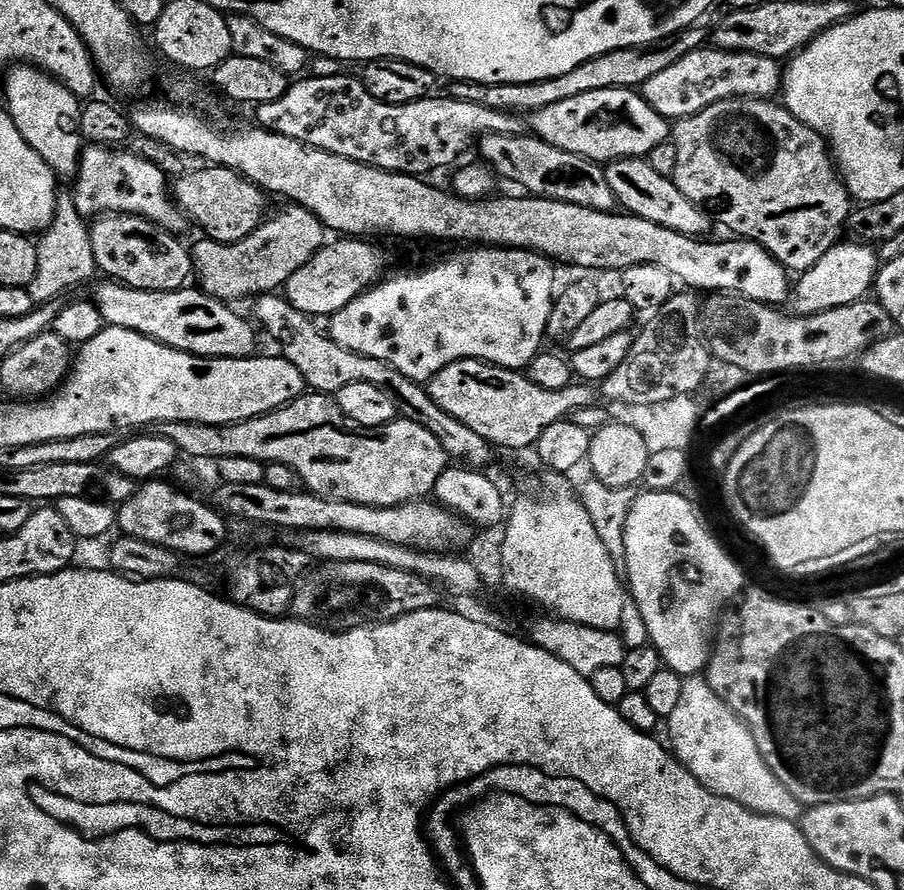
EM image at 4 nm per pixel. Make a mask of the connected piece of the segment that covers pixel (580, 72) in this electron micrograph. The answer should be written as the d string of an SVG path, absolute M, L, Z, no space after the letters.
M700 26L683 28L681 32L662 38L658 42L614 50L610 54L590 58L590 62L582 62L582 66L574 66L574 70L566 74L558 74L558 78L546 78L538 82L521 84L471 84L468 80L453 80L447 85L449 87L447 95L454 100L493 108L495 112L531 114L543 110L545 106L566 102L566 98L575 98L578 94L590 94L590 90L610 90L611 88L640 90L646 82L650 82L650 78L654 78L654 74L662 74L662 70L686 58L686 54L705 47L706 32L702 29L703 27Z

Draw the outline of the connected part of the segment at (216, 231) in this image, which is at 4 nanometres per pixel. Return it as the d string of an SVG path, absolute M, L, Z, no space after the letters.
M200 166L197 172L188 172L174 184L177 208L201 228L203 235L220 244L236 244L245 240L259 224L264 223L269 211L269 197L258 185L250 182L240 172L229 168Z

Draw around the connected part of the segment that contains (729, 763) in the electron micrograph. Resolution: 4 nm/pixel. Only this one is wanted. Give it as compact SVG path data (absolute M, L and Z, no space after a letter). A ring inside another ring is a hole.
M697 674L685 679L678 707L675 708L674 714L666 717L666 728L667 724L668 736L672 739L670 748L676 759L698 783L706 786L706 790L712 795L730 798L744 808L757 812L760 816L773 816L779 820L793 822L801 819L800 800L794 798L794 794L790 794L790 790L786 790L786 786L782 786L782 782L778 782L774 770L770 770L770 766L766 766L748 727L729 710L726 702L722 702L722 698L718 698L718 694L714 694L714 690L703 675Z

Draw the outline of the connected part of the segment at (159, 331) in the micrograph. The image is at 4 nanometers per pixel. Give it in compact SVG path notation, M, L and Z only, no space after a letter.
M115 282L104 283L108 284L97 286L94 303L105 325L134 330L168 348L195 356L238 360L251 357L257 351L257 329L251 323L248 325L232 309L235 307L231 303L207 296L199 287L185 286L173 292L155 292L128 288L125 284Z

